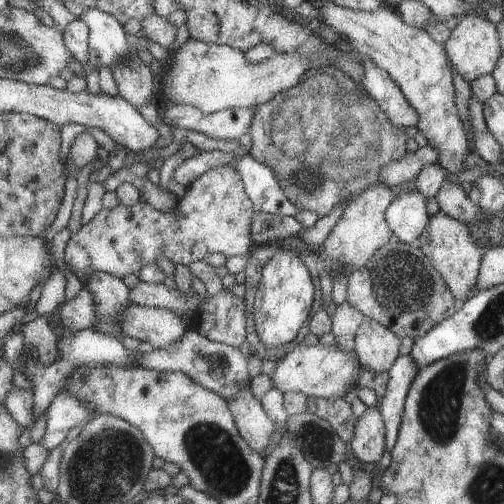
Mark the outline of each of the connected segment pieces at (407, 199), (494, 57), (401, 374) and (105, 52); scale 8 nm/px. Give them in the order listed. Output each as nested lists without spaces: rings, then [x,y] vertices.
[[[412,188],[404,196],[394,198],[387,208],[386,219],[391,225],[392,232],[404,243],[417,241],[424,232],[429,221],[426,210],[428,198],[418,192],[418,188]]]
[[[478,13],[462,17],[460,24],[451,31],[450,38],[445,42],[445,48],[456,71],[468,83],[494,71],[501,56],[496,25]]]
[[[404,355],[400,356],[395,364],[392,364],[392,368],[388,372],[386,392],[380,400],[380,412],[383,413],[383,419],[387,423],[387,447],[390,453],[398,438],[408,388],[410,388],[412,380],[416,378],[418,370],[414,358]]]
[[[90,8],[82,19],[88,22],[91,28],[90,65],[98,68],[118,68],[122,62],[126,62],[126,54],[132,46],[126,39],[124,25],[114,14]]]

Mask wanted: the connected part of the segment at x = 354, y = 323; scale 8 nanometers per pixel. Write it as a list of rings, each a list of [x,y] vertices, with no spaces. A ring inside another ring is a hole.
[[[347,301],[337,305],[331,317],[333,320],[331,333],[336,337],[337,344],[348,352],[354,352],[358,330],[368,318]]]

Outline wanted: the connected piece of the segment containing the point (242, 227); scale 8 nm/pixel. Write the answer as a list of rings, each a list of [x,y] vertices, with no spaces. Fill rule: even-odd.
[[[216,166],[204,172],[187,189],[184,196],[178,198],[178,214],[160,212],[146,201],[139,201],[130,207],[103,207],[89,224],[72,235],[65,252],[66,263],[80,281],[88,282],[96,272],[112,273],[122,279],[128,274],[137,274],[142,266],[151,262],[157,263],[160,259],[174,265],[190,266],[195,260],[203,259],[206,254],[248,255],[252,249],[250,226],[256,210],[251,197],[247,195],[241,174],[232,166]]]

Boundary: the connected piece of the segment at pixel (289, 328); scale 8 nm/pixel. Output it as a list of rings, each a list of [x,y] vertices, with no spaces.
[[[290,250],[274,252],[262,270],[258,288],[255,292],[255,327],[260,340],[268,348],[282,348],[298,336],[300,328],[310,316],[314,302],[314,282],[302,260],[302,256]]]

